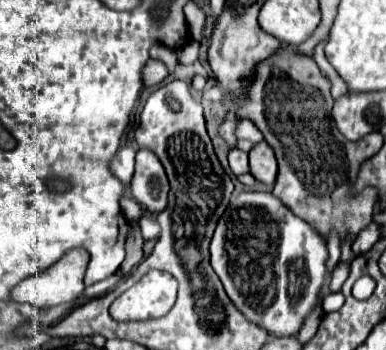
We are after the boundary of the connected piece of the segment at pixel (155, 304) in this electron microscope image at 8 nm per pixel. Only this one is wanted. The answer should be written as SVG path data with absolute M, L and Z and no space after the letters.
M151 270L111 304L115 320L147 320L167 314L177 296L177 280L169 272Z

